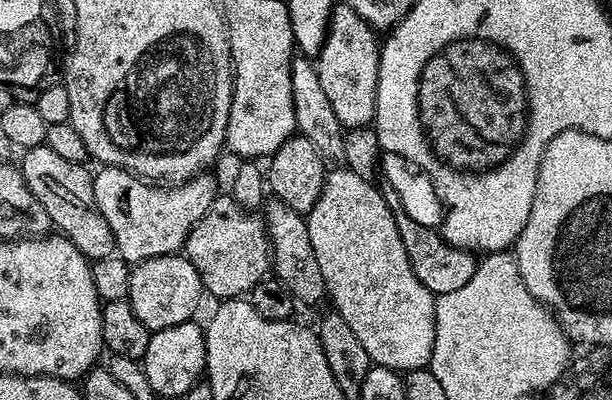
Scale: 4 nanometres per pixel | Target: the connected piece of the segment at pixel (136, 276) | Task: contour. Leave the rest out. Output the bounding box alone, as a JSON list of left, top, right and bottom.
[129,255,204,332]

